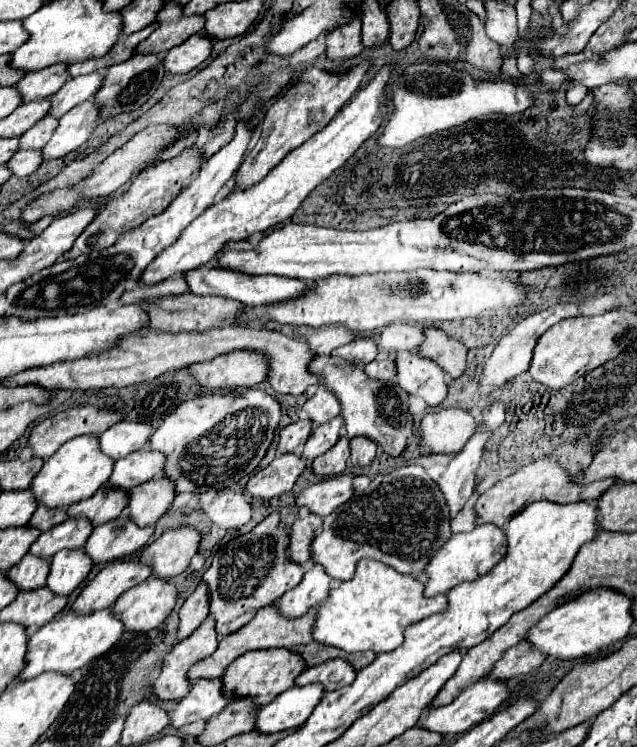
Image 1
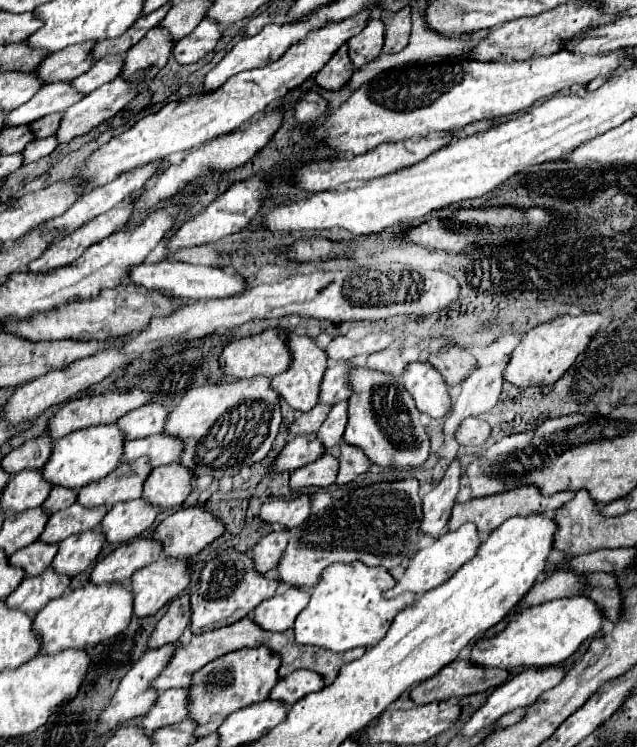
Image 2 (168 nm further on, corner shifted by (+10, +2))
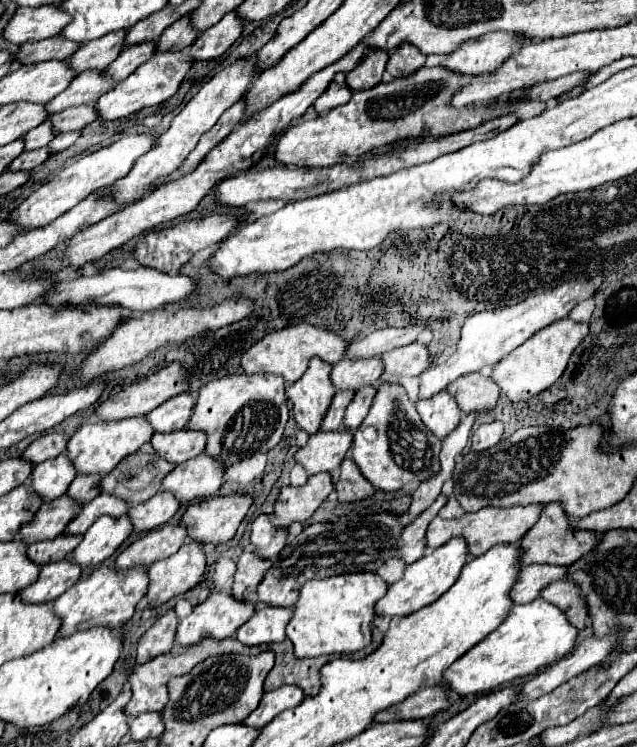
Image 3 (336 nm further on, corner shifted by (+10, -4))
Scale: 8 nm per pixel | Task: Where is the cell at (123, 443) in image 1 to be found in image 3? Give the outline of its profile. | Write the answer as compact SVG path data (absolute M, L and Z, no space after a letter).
M181 393L177 397L171 397L157 409L153 409L147 415L147 419L151 421L155 431L163 431L163 433L177 431L187 427L193 407L195 407L195 397L191 393Z

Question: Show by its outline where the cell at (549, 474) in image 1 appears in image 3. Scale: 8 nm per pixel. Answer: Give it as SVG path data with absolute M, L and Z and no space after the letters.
M529 505L529 507L507 507L507 509L497 509L497 507L485 507L477 513L465 513L459 519L441 519L435 517L429 523L429 531L425 533L427 539L427 547L429 549L437 549L441 547L445 541L449 541L451 537L463 537L467 543L467 551L471 557L479 557L485 551L489 551L495 545L501 543L517 543L525 531L529 531L529 527L533 527L533 523L539 519L543 505Z

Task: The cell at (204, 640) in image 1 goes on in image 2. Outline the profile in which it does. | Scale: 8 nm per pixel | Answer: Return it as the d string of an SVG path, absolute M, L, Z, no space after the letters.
M169 643L169 645L163 645L159 649L149 649L131 669L129 673L121 679L119 683L119 689L115 691L109 707L101 713L101 723L107 725L107 729L113 729L119 721L129 721L133 717L143 717L151 707L153 707L153 701L157 701L159 697L159 691L151 687L151 683L155 681L155 677L159 677L159 673L165 669L165 665L171 661L173 653L177 651L177 645L179 643Z

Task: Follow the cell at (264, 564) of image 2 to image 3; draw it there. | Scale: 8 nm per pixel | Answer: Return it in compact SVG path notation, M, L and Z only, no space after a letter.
M253 551L241 553L241 557L237 561L233 585L231 585L231 595L239 601L241 599L243 601L255 601L257 585L261 583L267 567L271 567L271 563L259 559Z

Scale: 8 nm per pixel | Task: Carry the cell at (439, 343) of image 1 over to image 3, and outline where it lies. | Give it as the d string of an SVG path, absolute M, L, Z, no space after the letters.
M469 373L461 379L455 379L447 391L455 397L463 415L481 415L493 411L499 399L499 387L481 373Z

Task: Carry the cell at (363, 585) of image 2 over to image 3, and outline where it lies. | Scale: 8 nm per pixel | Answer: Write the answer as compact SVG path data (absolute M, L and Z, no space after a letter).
M351 573L307 581L299 591L293 617L287 625L287 639L293 643L295 657L355 653L371 643L371 621L375 603L387 593L387 583L377 573Z

